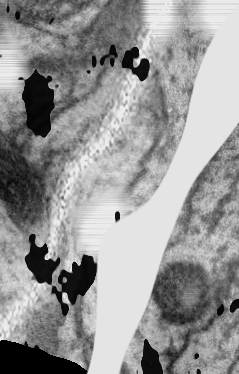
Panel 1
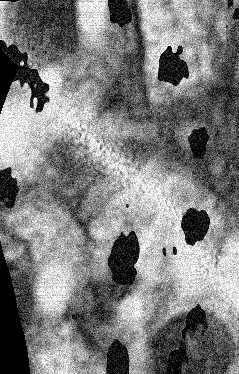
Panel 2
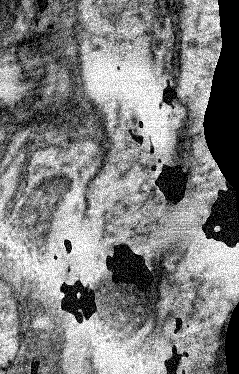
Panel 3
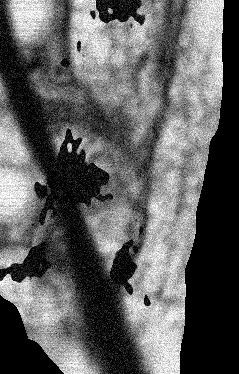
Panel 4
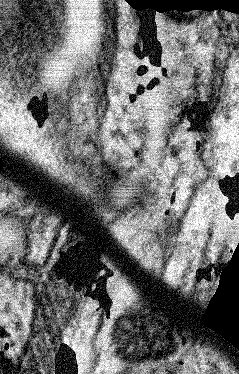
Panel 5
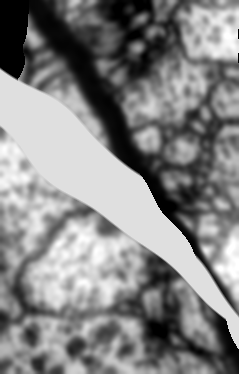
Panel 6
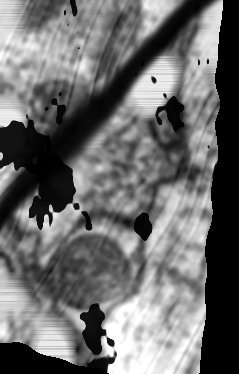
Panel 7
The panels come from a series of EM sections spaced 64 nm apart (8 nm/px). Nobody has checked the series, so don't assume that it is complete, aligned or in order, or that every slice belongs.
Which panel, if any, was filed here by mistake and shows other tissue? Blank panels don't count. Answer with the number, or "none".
6

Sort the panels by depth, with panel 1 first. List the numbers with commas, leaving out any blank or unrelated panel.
1, 3, 5, 4, 2, 7

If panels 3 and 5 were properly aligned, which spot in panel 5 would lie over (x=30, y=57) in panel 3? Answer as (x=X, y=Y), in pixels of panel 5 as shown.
(x=53, y=111)

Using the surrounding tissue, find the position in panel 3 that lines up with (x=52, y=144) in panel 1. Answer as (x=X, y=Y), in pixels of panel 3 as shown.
(x=5, y=183)

